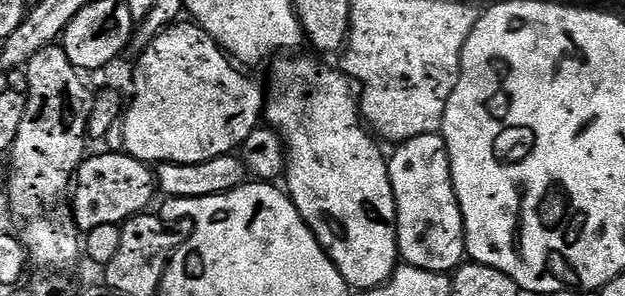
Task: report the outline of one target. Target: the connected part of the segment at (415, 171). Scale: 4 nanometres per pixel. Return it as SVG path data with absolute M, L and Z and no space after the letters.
M441 133L425 134L401 143L395 150L398 151L394 155L391 153L388 161L398 213L398 257L405 265L415 266L433 274L449 275L462 265L467 252L466 221L458 203L456 188L452 184L452 168L446 141Z

